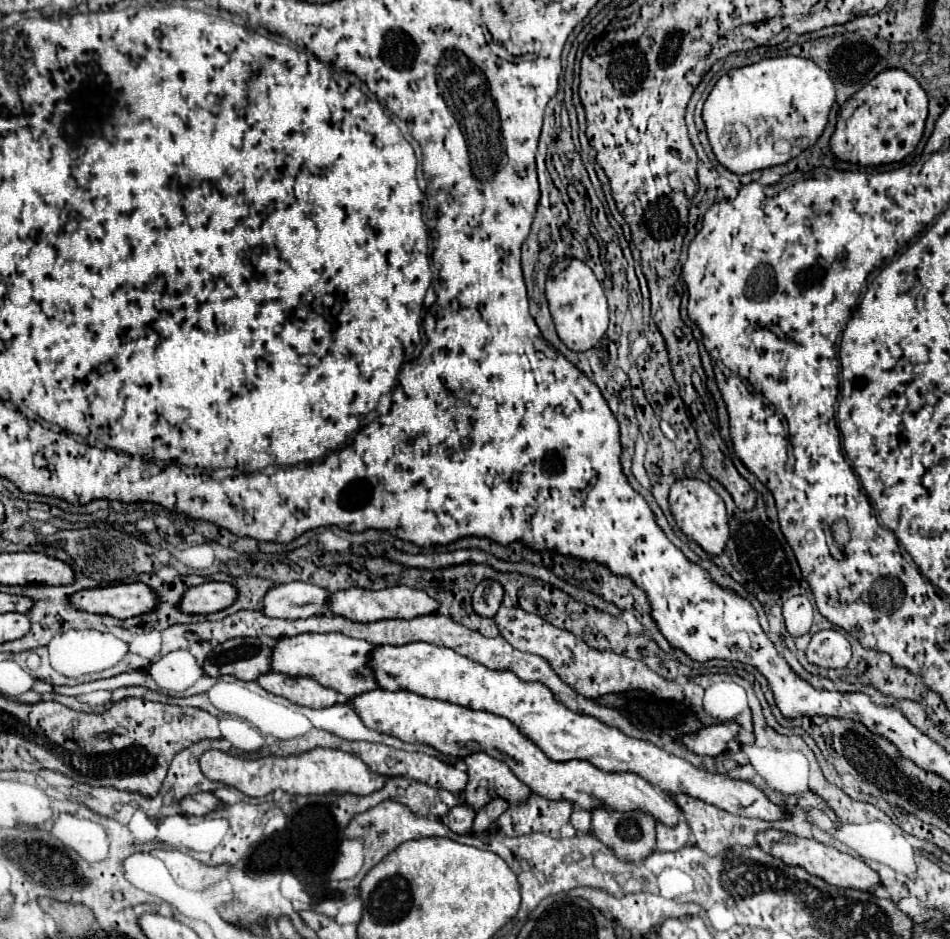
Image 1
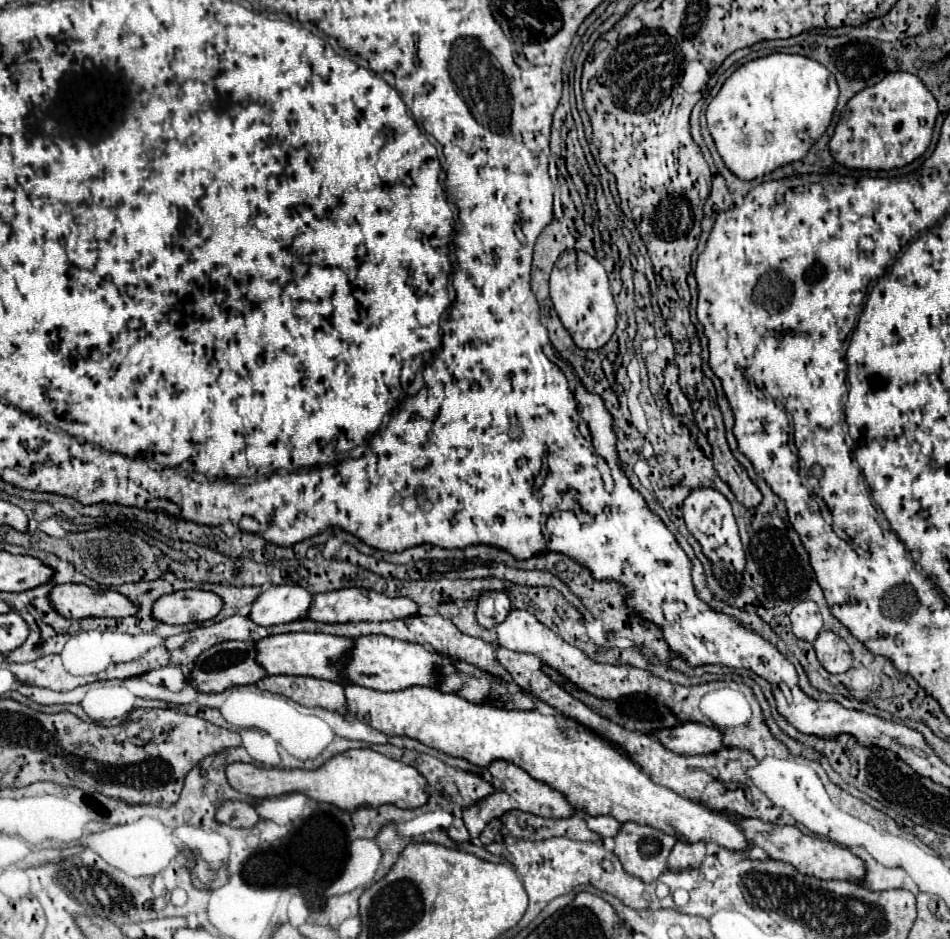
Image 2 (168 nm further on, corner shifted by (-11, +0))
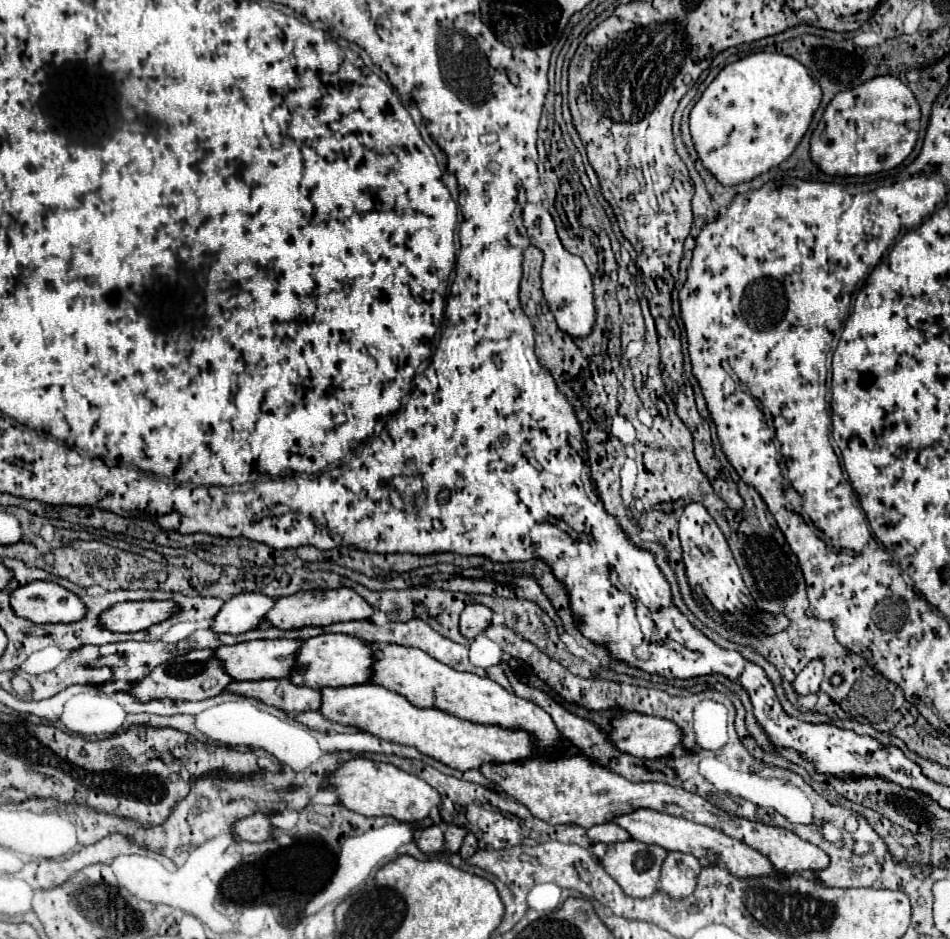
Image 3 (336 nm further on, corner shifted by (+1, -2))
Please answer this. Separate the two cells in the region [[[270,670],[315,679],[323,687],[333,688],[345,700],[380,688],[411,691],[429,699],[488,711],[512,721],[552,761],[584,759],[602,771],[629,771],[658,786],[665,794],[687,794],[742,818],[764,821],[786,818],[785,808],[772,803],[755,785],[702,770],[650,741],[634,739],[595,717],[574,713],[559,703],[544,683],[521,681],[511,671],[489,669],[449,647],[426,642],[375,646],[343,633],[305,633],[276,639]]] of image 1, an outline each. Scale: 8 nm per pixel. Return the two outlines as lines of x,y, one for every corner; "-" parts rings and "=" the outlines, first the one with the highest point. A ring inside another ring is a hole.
305,633
281,637
272,647
270,670
290,677
310,677
323,687
333,688
346,700
378,689
371,668
371,652
375,648
374,644
364,639
354,639
343,633
=
426,642
399,646
376,645
371,652
371,668
380,689
411,691
422,697
488,711
509,719
552,761
584,759
602,771
629,771
658,786
665,794
687,794
718,807
718,810
728,811
742,818
764,821
786,818
785,808
772,803
755,785
710,770
702,770
650,741
634,739
615,727
601,723
595,717
574,713
559,703
544,683
521,681
511,671
489,669
455,653
449,647

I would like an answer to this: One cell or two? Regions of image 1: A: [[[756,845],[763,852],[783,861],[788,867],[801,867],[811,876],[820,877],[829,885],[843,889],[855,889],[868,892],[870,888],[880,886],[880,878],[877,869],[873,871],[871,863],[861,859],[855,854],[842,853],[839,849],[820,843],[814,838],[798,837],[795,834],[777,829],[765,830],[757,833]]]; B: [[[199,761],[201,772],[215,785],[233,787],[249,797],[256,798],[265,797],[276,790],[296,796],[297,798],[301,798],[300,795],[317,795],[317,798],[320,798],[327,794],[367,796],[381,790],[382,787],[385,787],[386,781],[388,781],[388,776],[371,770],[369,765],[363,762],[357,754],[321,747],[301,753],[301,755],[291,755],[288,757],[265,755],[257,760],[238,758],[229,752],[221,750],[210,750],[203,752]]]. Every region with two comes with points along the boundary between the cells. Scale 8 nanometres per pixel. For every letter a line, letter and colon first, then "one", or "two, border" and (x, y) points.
A: one
B: one

